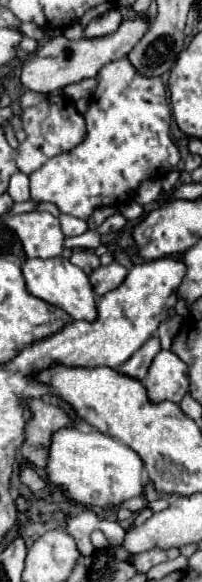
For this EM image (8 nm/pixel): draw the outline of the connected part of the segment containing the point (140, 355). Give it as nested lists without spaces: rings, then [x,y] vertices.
[[[151,337],[139,351],[135,351],[135,355],[131,355],[131,359],[127,359],[119,371],[129,375],[129,377],[135,377],[135,379],[143,379],[147,375],[147,369],[153,361],[153,357],[161,351],[161,341],[159,337]]]

